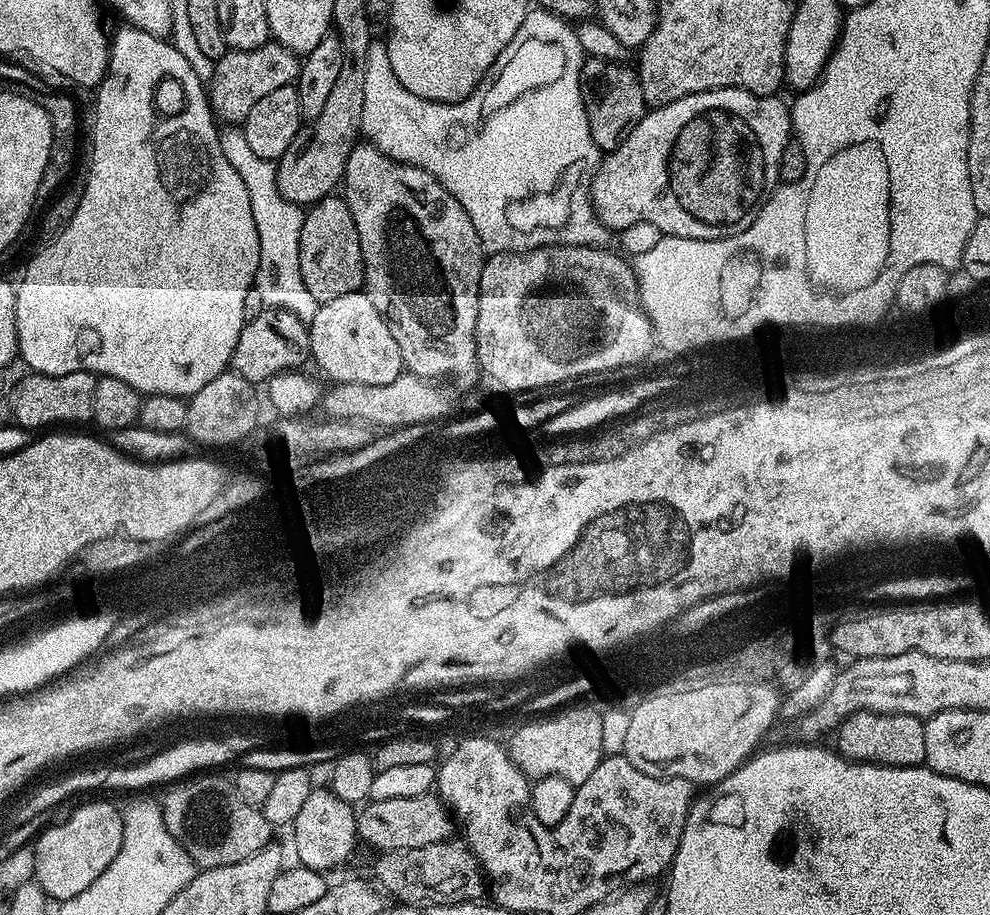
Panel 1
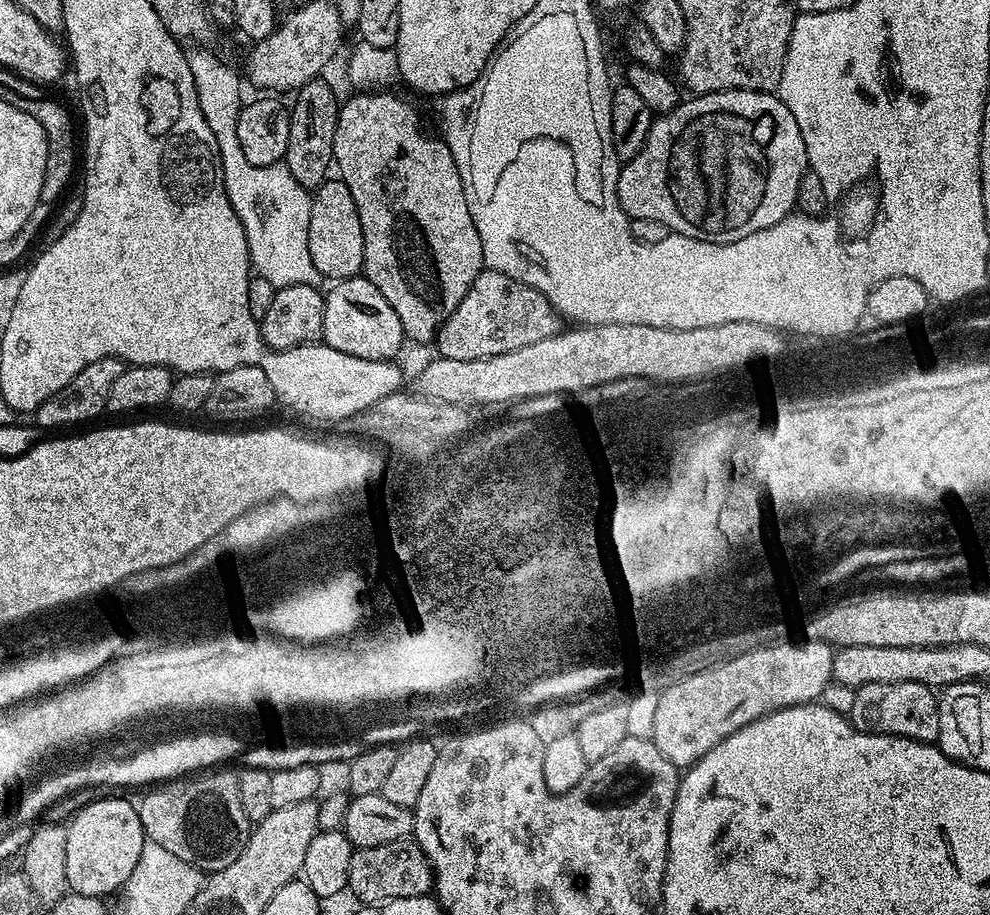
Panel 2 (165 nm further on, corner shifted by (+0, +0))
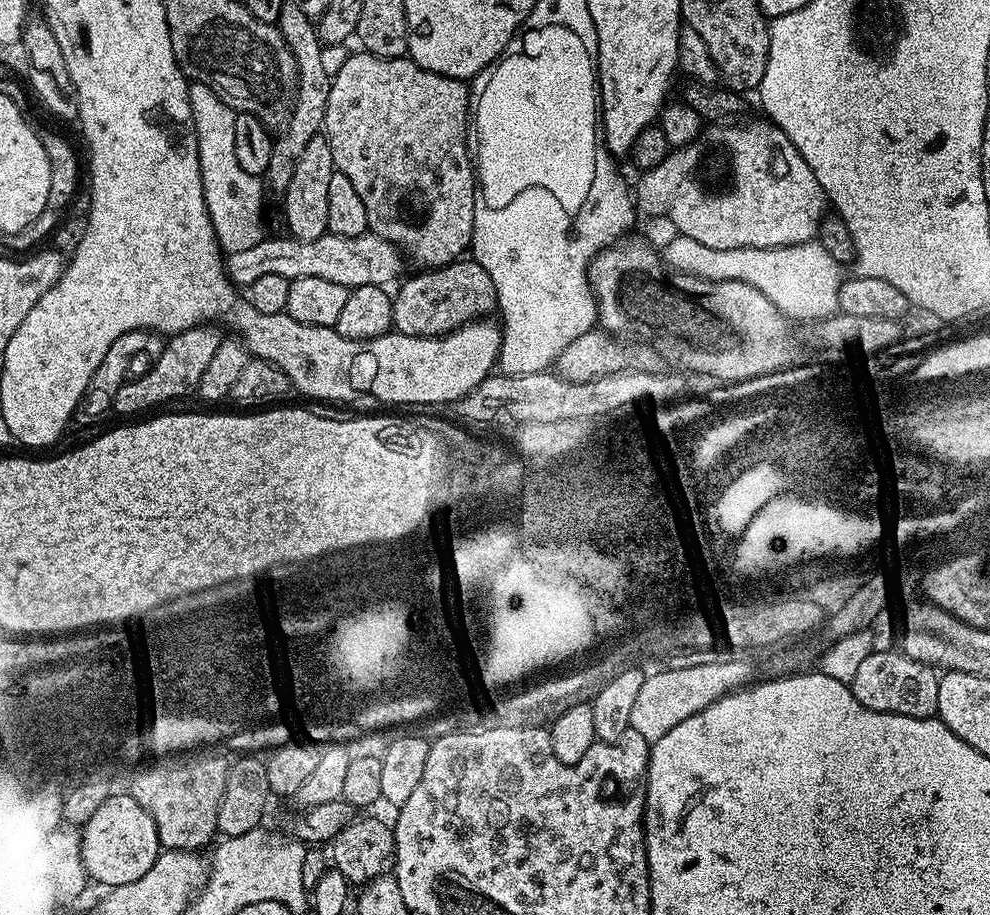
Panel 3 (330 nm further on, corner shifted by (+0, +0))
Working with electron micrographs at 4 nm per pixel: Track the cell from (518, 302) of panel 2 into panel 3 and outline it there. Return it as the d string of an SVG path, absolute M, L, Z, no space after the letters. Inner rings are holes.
M475 258L453 260L451 264L422 270L416 275L408 281L405 279L392 296L395 331L407 336L444 336L463 324L470 324L497 311L494 282Z

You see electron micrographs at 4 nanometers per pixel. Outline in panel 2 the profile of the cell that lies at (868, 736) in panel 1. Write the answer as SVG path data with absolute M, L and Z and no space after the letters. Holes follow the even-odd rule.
M870 682L856 689L850 719L857 732L905 736L923 744L936 744L939 709L937 693L922 682Z

